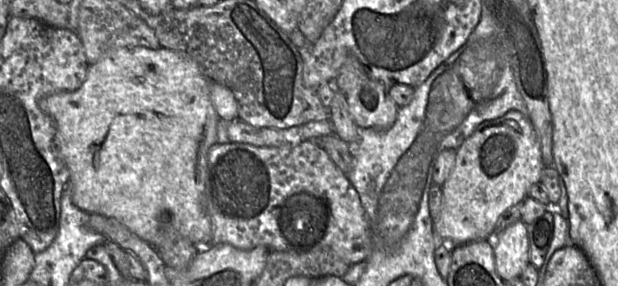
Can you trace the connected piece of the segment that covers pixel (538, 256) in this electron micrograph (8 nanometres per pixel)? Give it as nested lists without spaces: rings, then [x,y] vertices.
[[[545,211],[542,216],[526,226],[530,246],[529,261],[535,268],[539,269],[543,265],[553,237],[553,214],[550,211]]]

